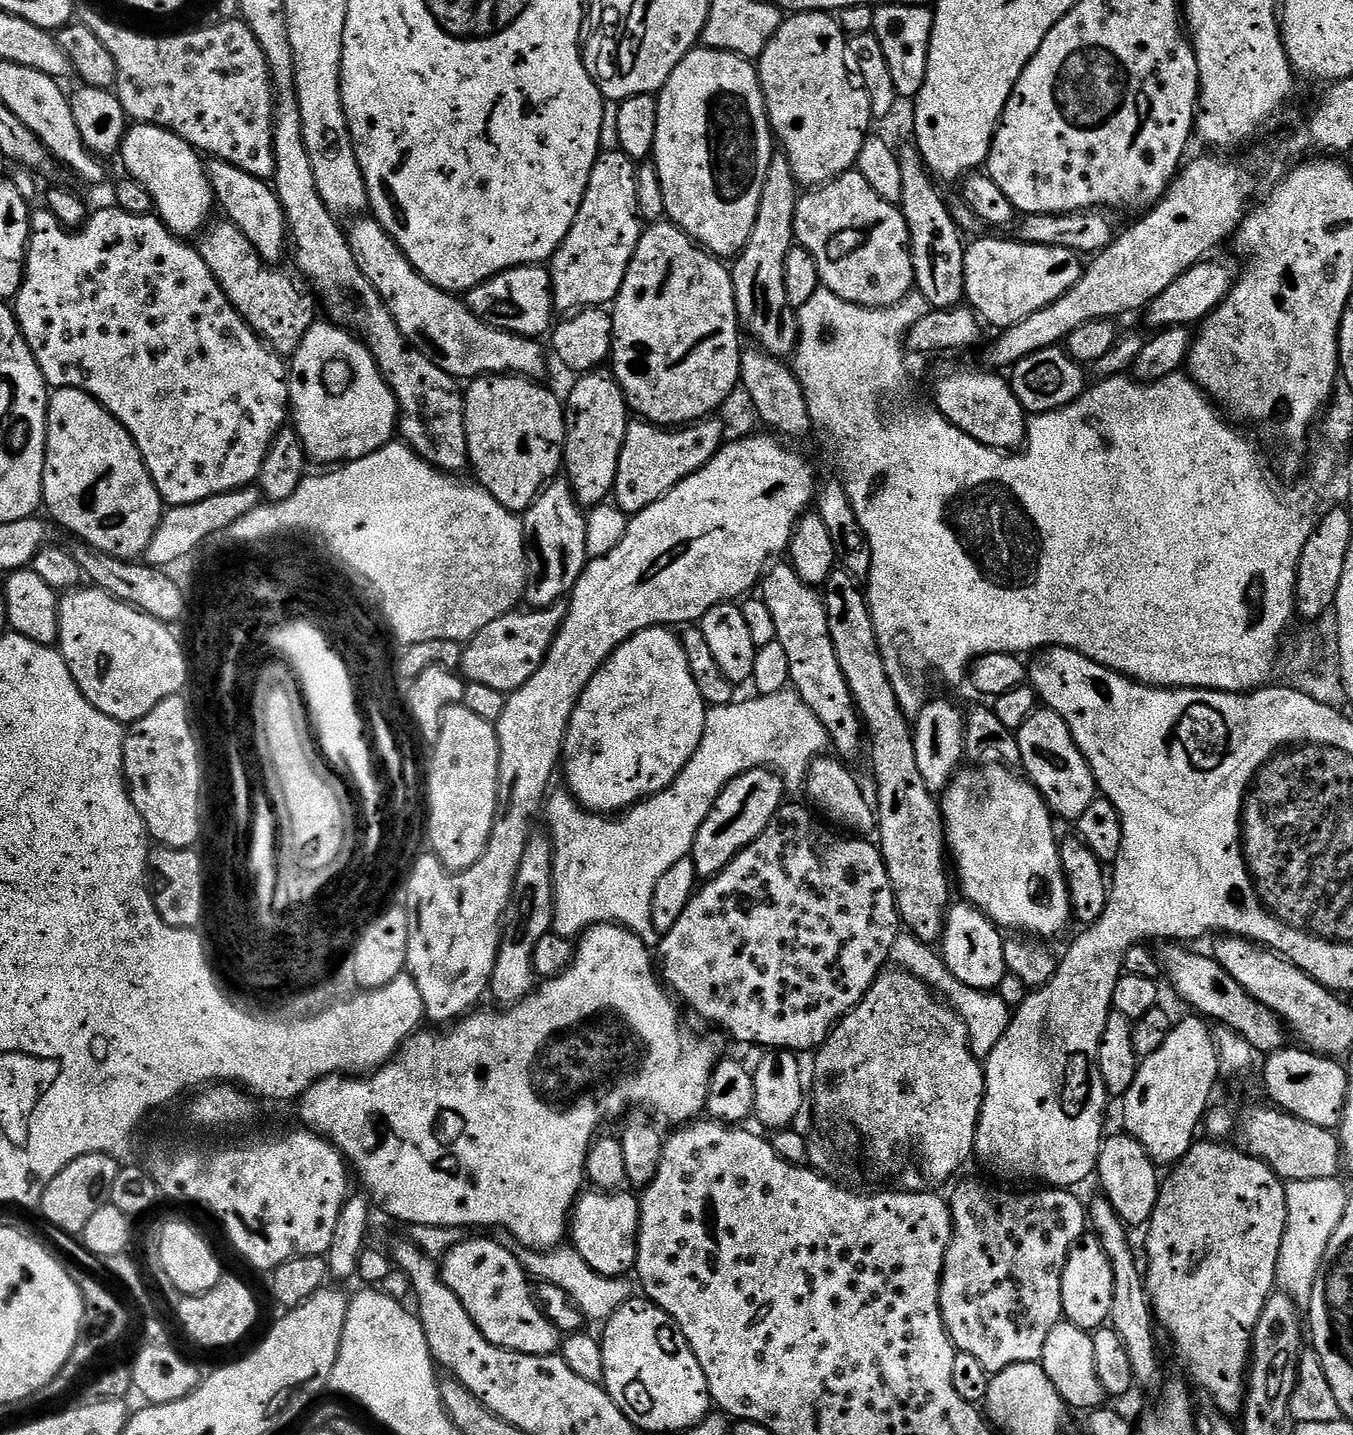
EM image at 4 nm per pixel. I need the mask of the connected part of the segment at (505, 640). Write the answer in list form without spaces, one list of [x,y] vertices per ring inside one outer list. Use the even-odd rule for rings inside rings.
[[[563,603],[553,604],[550,608],[513,610],[504,616],[494,618],[490,626],[482,626],[478,634],[463,645],[459,671],[465,681],[494,686],[494,690],[511,694],[518,691],[534,674],[546,658],[554,638],[564,621],[566,611]]]

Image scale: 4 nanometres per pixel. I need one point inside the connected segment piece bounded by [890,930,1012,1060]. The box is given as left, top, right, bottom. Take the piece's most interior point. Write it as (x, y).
(987, 1015)

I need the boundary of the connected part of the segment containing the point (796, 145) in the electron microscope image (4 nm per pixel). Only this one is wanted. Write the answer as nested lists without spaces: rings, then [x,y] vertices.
[[[797,12],[785,19],[778,34],[774,34],[760,55],[760,88],[764,91],[768,122],[779,147],[780,144],[784,147],[781,148],[782,154],[790,162],[790,170],[794,172],[797,185],[819,186],[837,180],[845,172],[853,171],[858,154],[869,135],[868,127],[874,123],[870,98],[863,87],[854,83],[846,66],[847,45],[846,33],[835,15],[826,12]]]

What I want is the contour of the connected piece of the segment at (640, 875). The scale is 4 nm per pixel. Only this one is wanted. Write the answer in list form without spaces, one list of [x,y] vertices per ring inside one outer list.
[[[785,690],[773,696],[757,695],[755,699],[744,700],[741,704],[733,702],[721,708],[709,707],[702,742],[674,783],[639,804],[633,804],[615,818],[588,811],[567,790],[553,791],[547,797],[546,816],[548,812],[548,824],[552,827],[552,926],[559,936],[576,938],[596,924],[618,924],[621,928],[630,929],[649,950],[655,949],[660,943],[661,933],[654,930],[650,914],[654,886],[658,886],[658,878],[662,878],[674,862],[691,857],[698,830],[702,822],[706,822],[725,786],[755,768],[767,768],[779,774],[788,790],[799,784],[801,787],[807,781],[810,766],[830,748],[822,722],[814,718],[810,706],[801,702],[800,695],[794,690]]]

